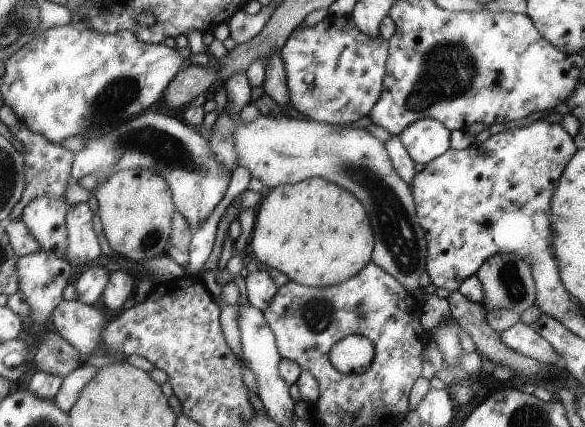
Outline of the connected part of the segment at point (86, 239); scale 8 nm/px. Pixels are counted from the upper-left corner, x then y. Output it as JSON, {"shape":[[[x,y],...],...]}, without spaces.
{"shape":[[[80,203],[70,207],[66,217],[70,247],[66,257],[77,269],[83,269],[87,263],[103,255],[101,238],[93,229],[93,211],[89,203]]]}

